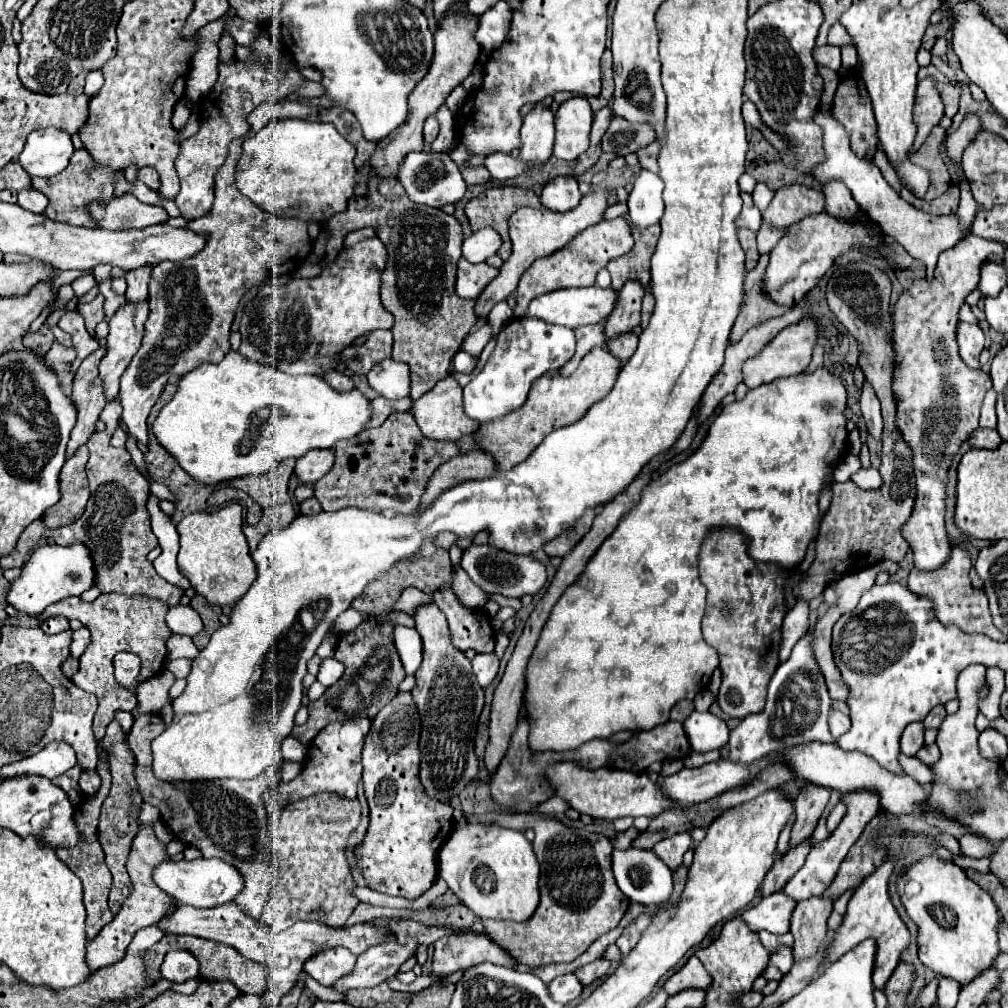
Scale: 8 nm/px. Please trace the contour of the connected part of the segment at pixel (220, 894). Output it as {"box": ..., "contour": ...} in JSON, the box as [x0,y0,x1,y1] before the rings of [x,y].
{"box":[153,859,243,909],"contour":[[[195,859],[195,861],[163,861],[159,865],[155,865],[153,871],[153,881],[155,885],[169,893],[177,903],[185,903],[185,905],[193,905],[193,907],[201,907],[201,909],[209,909],[209,907],[217,907],[223,905],[227,901],[231,901],[241,889],[243,889],[243,877],[239,875],[239,871],[219,859]]]}

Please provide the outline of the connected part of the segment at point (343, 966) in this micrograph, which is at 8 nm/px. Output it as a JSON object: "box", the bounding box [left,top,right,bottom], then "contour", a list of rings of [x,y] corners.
{"box":[305,947,355,987],"contour":[[[343,947],[315,955],[305,963],[305,973],[311,975],[317,983],[331,987],[333,981],[347,975],[355,967],[355,955]]]}

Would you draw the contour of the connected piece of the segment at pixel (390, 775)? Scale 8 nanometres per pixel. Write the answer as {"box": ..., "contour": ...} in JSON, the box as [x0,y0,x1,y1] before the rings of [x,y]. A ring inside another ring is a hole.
{"box":[353,691,453,899],"contour":[[[407,691],[395,695],[375,717],[363,747],[363,785],[365,785],[365,797],[369,803],[371,819],[369,819],[367,835],[353,851],[357,857],[357,867],[361,869],[369,889],[385,895],[399,895],[405,899],[421,897],[435,883],[437,851],[443,845],[443,841],[447,841],[453,829],[453,821],[451,821],[453,807],[449,803],[443,803],[435,797],[427,797],[427,793],[423,793],[423,783],[419,781],[419,761],[421,761],[419,733],[421,733],[419,711],[415,709],[415,701]]]}

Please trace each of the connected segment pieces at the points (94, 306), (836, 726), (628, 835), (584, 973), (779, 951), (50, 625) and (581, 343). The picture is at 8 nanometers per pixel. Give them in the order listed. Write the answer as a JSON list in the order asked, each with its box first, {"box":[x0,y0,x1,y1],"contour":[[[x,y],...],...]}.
[{"box":[77,293,105,337],"contour":[[[99,293],[93,301],[89,301],[89,303],[79,303],[79,305],[77,305],[77,311],[83,315],[85,327],[87,327],[87,331],[89,331],[91,337],[95,337],[95,327],[97,327],[97,323],[105,319],[103,303],[104,297]]]},{"box":[829,709,851,739],"contour":[[[833,709],[833,711],[831,711],[831,717],[829,717],[829,729],[831,729],[831,735],[837,739],[837,737],[841,737],[843,733],[847,733],[849,727],[851,727],[849,717],[843,715],[841,711]]]},{"box":[611,827,639,849],"contour":[[[631,827],[631,829],[627,829],[625,833],[615,833],[615,835],[611,837],[611,843],[613,843],[615,849],[627,849],[637,835],[639,835],[639,831],[635,831],[635,829]]]},{"box":[573,961,609,987],"contour":[[[593,961],[593,963],[589,963],[589,965],[579,967],[573,975],[579,977],[579,981],[583,981],[583,985],[587,987],[587,985],[599,981],[601,977],[605,977],[607,971],[609,971],[609,963],[597,963],[597,961]]]},{"box":[769,945,794,975],"contour":[[[780,945],[770,954],[769,962],[769,965],[775,965],[783,975],[786,975],[794,964],[792,947]]]},{"box":[41,615,69,633],"contour":[[[61,615],[49,617],[49,619],[41,625],[41,629],[43,629],[45,633],[61,633],[61,631],[69,631],[69,621],[67,621],[65,617],[61,617]]]},{"box":[559,323,605,375],"contour":[[[597,323],[597,325],[583,325],[579,329],[575,329],[575,337],[577,337],[577,351],[575,355],[571,357],[571,361],[567,365],[563,365],[563,369],[559,369],[561,375],[571,375],[579,361],[593,349],[593,347],[599,347],[605,343],[603,339],[603,325],[605,323]]]}]

